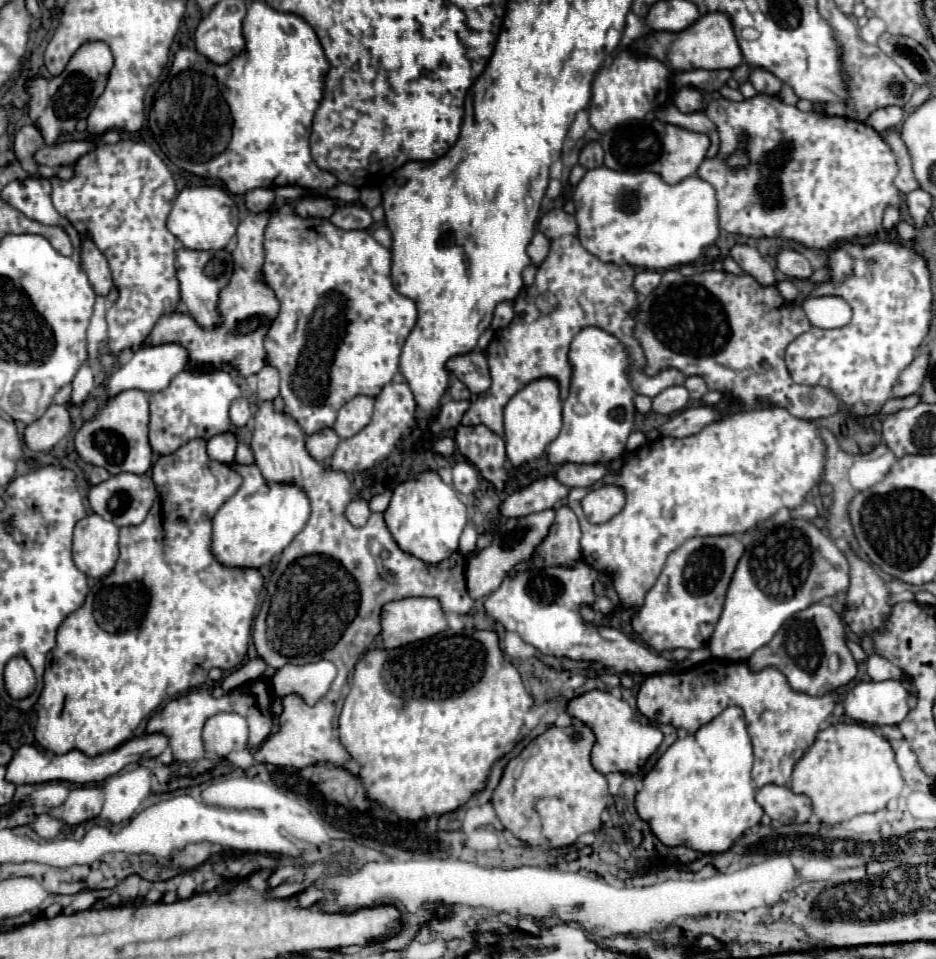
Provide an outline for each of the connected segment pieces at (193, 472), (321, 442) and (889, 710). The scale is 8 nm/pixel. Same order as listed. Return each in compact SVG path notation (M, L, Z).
M189 440L187 444L177 448L173 454L161 456L153 464L151 472L153 472L153 482L157 486L157 498L155 498L151 512L139 526L123 526L121 528L121 538L119 538L121 556L117 560L117 566L107 576L99 578L95 582L95 586L89 590L85 602L63 620L63 624L57 630L57 644L47 656L47 668L45 668L45 676L43 676L45 688L35 704L35 710L37 710L35 738L43 748L47 748L51 752L63 754L69 750L81 750L87 756L97 756L97 754L109 752L109 750L121 746L123 742L127 742L133 736L135 728L141 724L141 720L145 720L153 710L157 710L167 698L173 698L181 692L187 692L189 688L197 688L197 686L205 684L211 668L219 668L219 670L227 672L227 670L237 668L247 656L257 598L259 598L259 592L263 590L263 574L259 568L227 568L211 552L211 520L213 520L215 512L221 508L221 504L225 504L239 490L241 476L229 464L219 464L219 462L211 460L205 452L205 440Z
M327 428L327 430L317 432L317 434L313 434L313 436L307 438L307 452L309 452L315 460L325 462L325 460L329 460L329 458L333 456L333 452L337 450L339 440L341 440L341 438L339 438L331 428Z
M897 680L859 682L845 696L845 714L869 726L899 724L907 712L909 692Z

